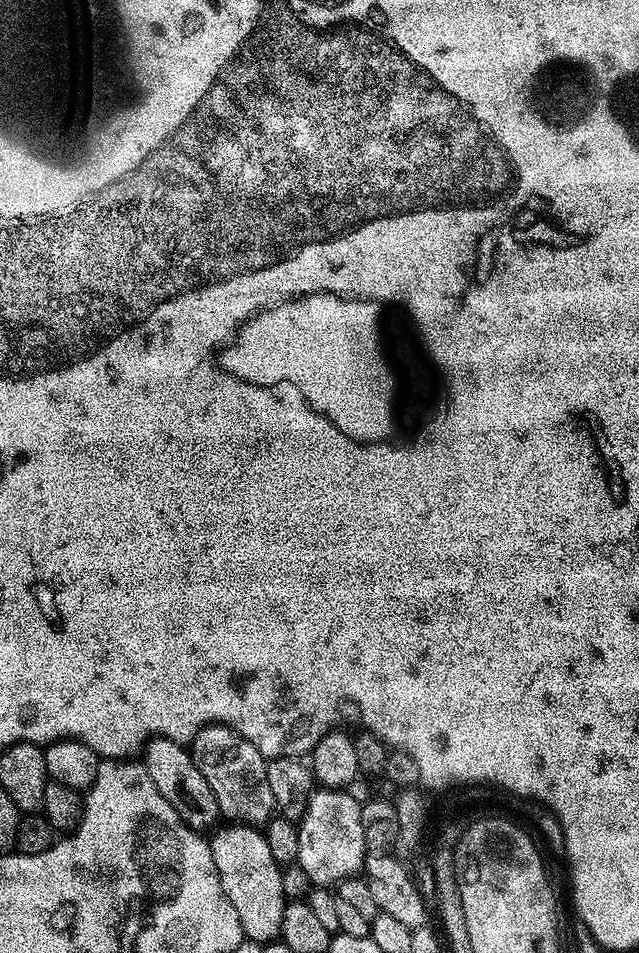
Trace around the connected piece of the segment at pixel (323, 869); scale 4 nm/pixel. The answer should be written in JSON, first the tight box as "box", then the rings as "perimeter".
{"box":[296,788,369,886],"perimeter":[[[320,788],[313,791],[306,814],[298,822],[298,858],[296,864],[306,872],[306,877],[314,886],[339,886],[346,880],[359,877],[364,871],[364,857],[369,855],[364,837],[366,817],[360,809],[361,801],[355,800],[351,796],[352,794],[351,791],[339,788]]]}

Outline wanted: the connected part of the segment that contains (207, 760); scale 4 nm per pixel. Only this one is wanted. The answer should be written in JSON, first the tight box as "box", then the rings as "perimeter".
{"box":[190,724,277,826],"perimeter":[[[209,724],[192,740],[190,751],[198,770],[202,770],[202,778],[206,778],[210,790],[214,790],[214,798],[218,798],[220,814],[225,821],[263,826],[277,815],[274,793],[270,790],[270,778],[266,778],[268,760],[257,750],[254,742],[246,742],[246,738],[242,738],[234,729],[227,728],[224,724]]]}

